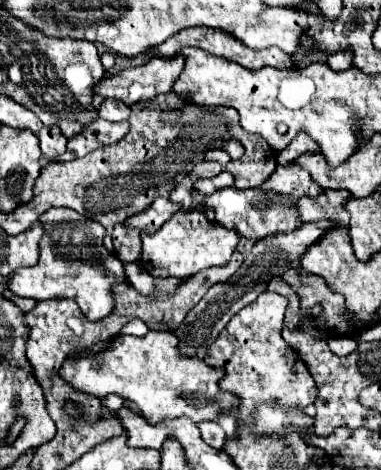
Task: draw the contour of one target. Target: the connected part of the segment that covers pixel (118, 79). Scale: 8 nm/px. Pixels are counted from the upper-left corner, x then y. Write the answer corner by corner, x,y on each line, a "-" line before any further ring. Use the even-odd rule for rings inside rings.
182,55
170,61
164,61
162,57
154,57
146,65
130,67
116,75
104,77
100,83
96,83
94,93
104,99
112,97
124,101
126,105
152,101
160,93
170,93
172,83
180,75
182,67
184,67

